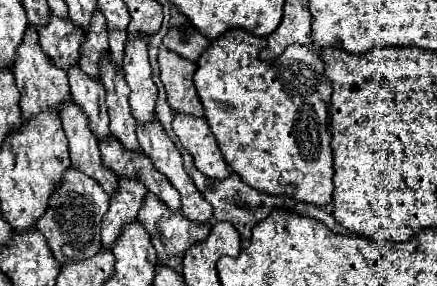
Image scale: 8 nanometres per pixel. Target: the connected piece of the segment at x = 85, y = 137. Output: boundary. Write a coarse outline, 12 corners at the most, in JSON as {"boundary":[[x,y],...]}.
{"boundary":[[60,105],[72,163],[110,195],[118,177],[104,169],[80,105]]}

